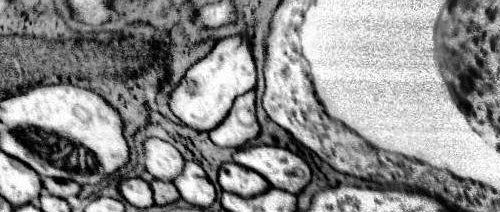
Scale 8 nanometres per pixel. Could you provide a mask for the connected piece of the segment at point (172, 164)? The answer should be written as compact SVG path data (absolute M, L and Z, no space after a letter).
M147 138L143 142L143 150L145 150L145 168L157 180L171 182L185 164L177 148L159 138Z

